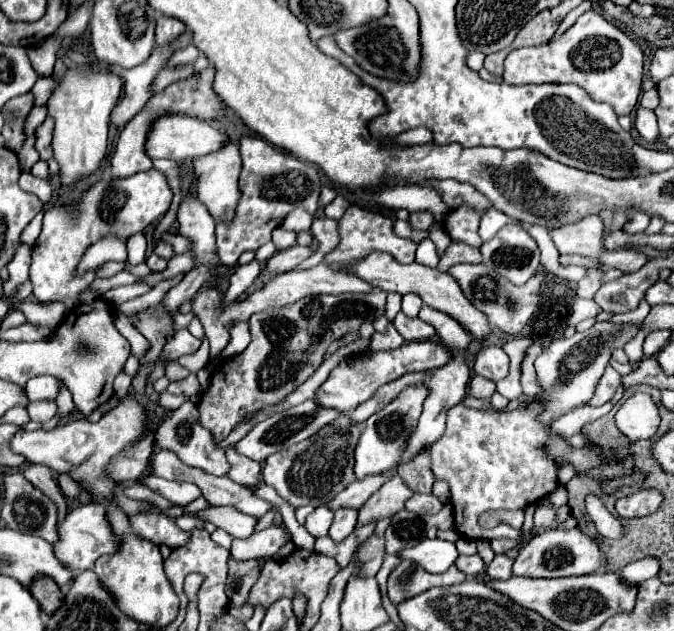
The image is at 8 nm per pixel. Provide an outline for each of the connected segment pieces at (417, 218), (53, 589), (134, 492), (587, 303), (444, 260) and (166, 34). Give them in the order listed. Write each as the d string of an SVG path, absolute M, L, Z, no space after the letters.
M417 211L417 213L409 213L407 221L415 231L427 231L431 227L431 223L433 223L433 215L427 213L427 211L425 213Z
M45 575L35 577L27 589L39 601L39 605L45 613L53 613L63 603L63 593L61 593L59 585L53 579L45 577Z
M131 483L129 487L125 487L125 491L123 491L123 493L125 493L129 499L147 501L147 503L151 503L151 505L155 505L155 507L161 507L161 509L171 507L167 499L163 499L161 495L157 495L155 491L151 491L151 489L149 489L149 487L145 487L143 483Z
M575 299L573 311L569 315L569 325L577 325L583 319L597 317L597 313L601 313L601 307L593 299Z
M451 243L445 257L441 257L437 267L447 273L447 269L451 269L453 265L459 265L459 263L481 263L479 249L473 249L465 243Z
M157 15L157 29L155 29L157 45L167 45L171 41L177 41L177 37L181 37L181 33L185 31L187 27L179 19Z

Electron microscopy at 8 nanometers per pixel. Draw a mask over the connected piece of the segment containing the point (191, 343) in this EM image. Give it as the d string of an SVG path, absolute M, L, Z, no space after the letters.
M179 329L179 331L167 341L163 355L165 355L165 357L171 357L171 359L177 359L179 355L195 353L199 347L201 347L201 339L193 337L187 329Z

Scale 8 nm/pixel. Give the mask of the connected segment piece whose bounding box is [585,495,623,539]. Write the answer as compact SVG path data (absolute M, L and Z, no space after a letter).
M587 495L585 503L587 503L587 513L589 513L589 517L593 519L597 531L599 531L603 537L615 539L615 537L619 537L619 535L623 533L621 521L607 511L607 507L603 505L603 501L601 501L599 497Z

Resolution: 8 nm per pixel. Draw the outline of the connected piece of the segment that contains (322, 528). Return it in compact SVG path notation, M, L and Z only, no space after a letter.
M319 507L319 509L315 509L315 511L305 519L305 529L307 529L315 539L325 537L327 531L329 531L329 525L331 525L331 521L333 521L333 513L327 513L327 511L329 511L329 509Z

